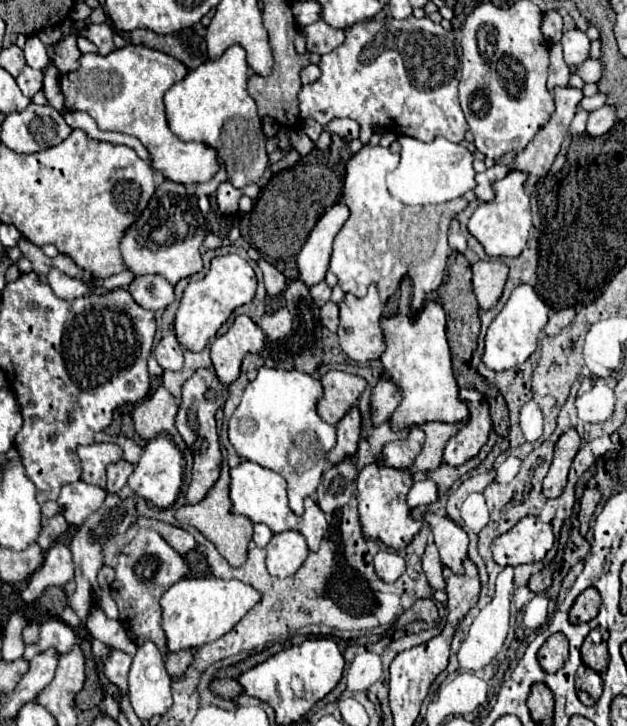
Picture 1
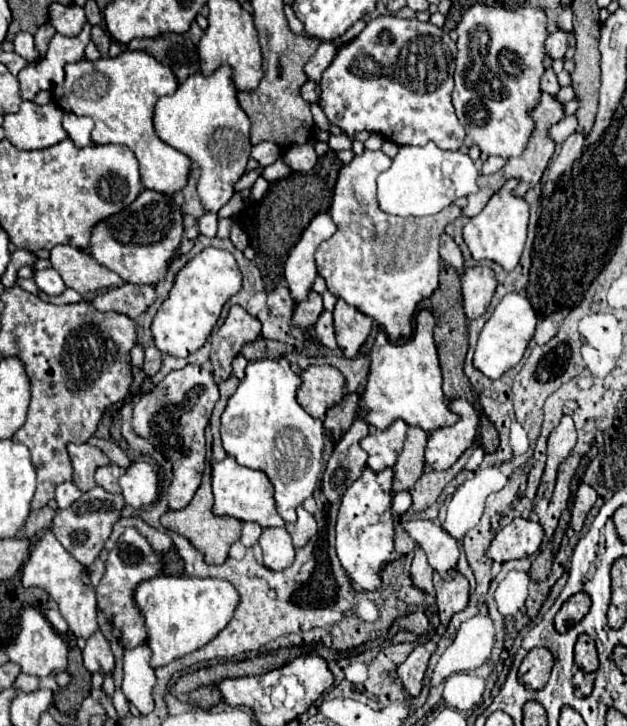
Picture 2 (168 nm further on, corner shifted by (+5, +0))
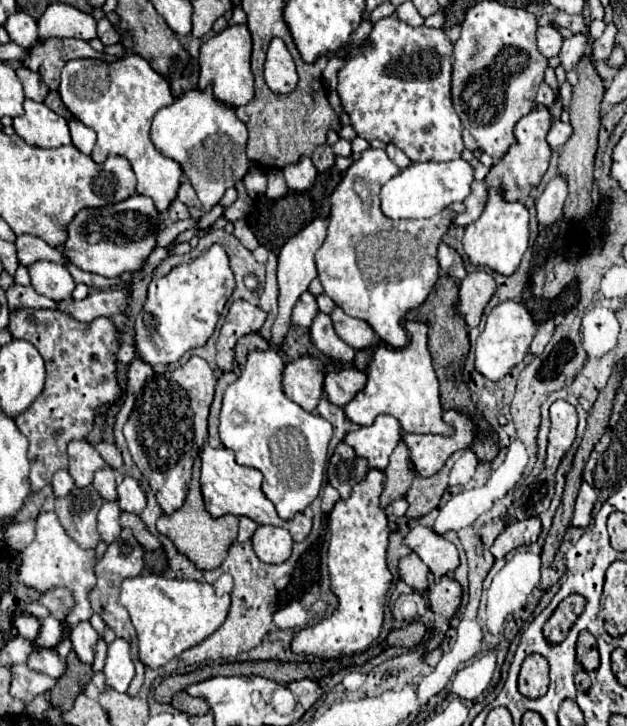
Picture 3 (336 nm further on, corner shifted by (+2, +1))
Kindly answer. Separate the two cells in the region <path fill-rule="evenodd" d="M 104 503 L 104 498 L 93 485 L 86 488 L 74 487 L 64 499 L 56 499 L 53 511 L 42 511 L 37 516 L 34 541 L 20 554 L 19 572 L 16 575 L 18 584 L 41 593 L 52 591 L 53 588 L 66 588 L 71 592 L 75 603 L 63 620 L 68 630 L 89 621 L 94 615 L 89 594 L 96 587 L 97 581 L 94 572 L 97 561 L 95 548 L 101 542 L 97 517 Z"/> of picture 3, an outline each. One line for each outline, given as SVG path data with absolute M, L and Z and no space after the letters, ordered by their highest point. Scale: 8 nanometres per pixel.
M93 485L74 487L64 499L55 501L54 512L66 534L84 550L91 550L101 542L97 517L105 500Z
M42 511L35 519L35 537L26 549L20 554L19 572L16 582L34 588L41 593L52 591L53 588L66 588L73 596L72 608L66 613L63 623L70 630L77 624L89 621L94 610L90 604L89 594L96 587L96 574L94 566L95 549L84 550L80 548L62 528L58 516L54 511Z

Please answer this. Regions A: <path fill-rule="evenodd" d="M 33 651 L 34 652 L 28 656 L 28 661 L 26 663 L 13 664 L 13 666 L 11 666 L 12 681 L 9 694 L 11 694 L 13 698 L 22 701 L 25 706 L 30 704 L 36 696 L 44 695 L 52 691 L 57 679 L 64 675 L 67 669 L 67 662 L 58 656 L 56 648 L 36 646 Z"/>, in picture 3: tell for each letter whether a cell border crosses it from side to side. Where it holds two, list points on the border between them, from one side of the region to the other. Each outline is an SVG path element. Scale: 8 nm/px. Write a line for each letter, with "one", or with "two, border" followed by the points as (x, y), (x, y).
A: two, border (26, 663), (32, 670), (50, 675), (56, 679)

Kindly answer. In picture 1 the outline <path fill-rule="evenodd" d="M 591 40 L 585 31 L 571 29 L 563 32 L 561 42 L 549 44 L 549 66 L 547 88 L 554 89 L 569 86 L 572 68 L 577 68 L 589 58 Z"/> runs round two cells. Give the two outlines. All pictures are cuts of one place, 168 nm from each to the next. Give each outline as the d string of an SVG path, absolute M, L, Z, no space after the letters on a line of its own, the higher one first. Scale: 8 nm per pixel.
M571 29L563 32L561 44L563 47L564 62L572 68L577 68L589 58L591 40L585 31Z
M561 42L550 43L548 54L547 88L553 93L554 89L569 86L572 67L564 62Z

